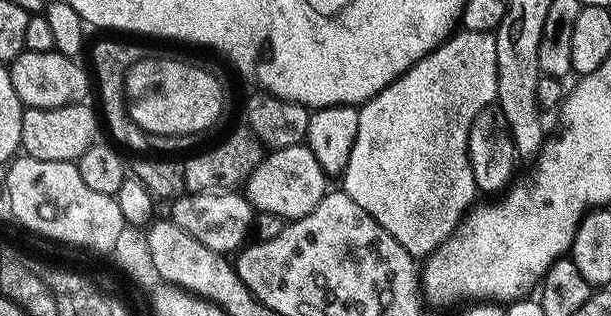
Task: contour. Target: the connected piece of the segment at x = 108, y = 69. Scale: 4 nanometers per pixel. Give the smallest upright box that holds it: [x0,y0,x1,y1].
[89,41,195,155]

